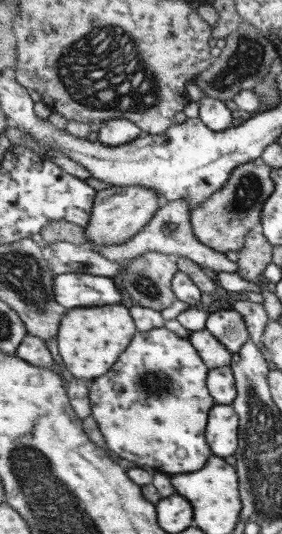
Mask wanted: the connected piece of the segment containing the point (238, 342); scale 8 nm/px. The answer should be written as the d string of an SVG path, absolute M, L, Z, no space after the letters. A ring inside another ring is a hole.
M234 308L218 309L211 313L206 329L233 353L240 352L242 347L252 339L245 316Z

